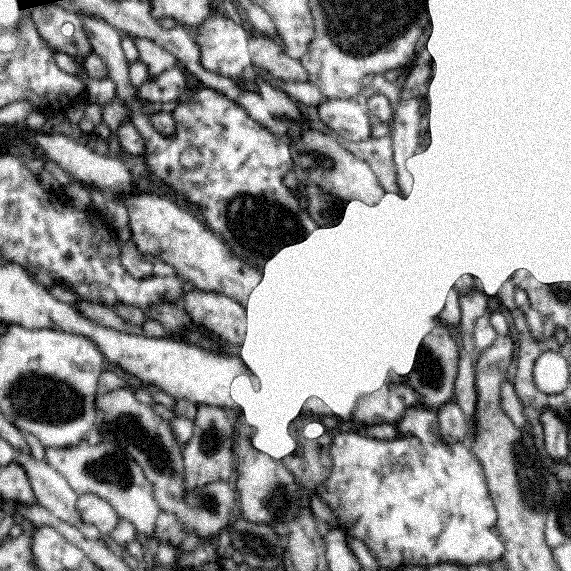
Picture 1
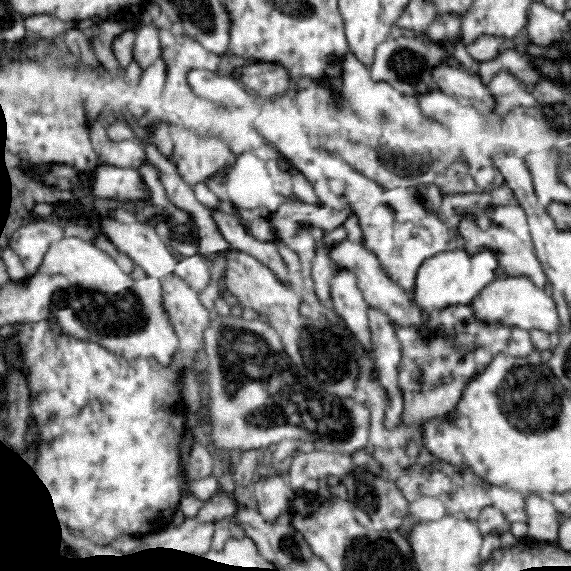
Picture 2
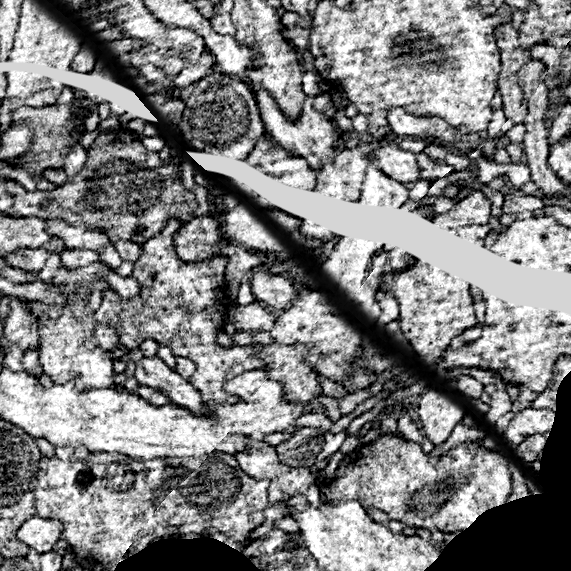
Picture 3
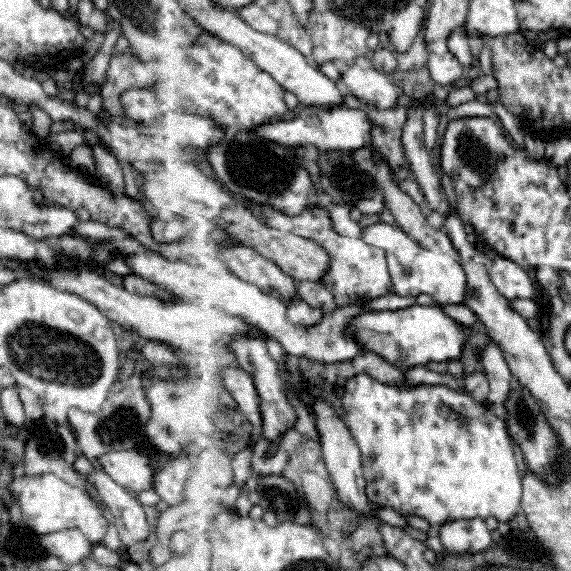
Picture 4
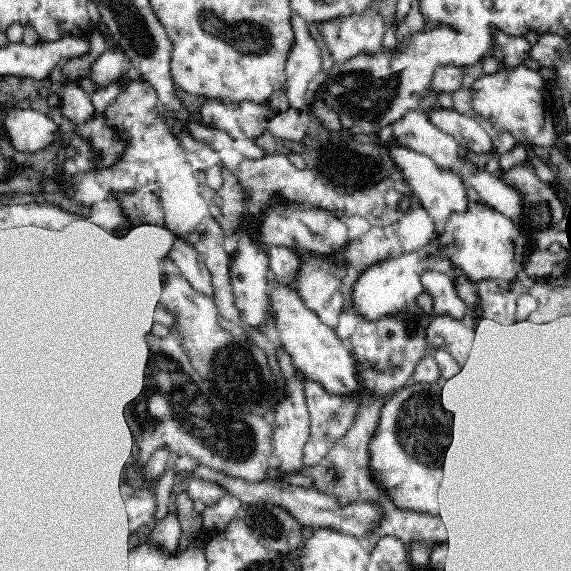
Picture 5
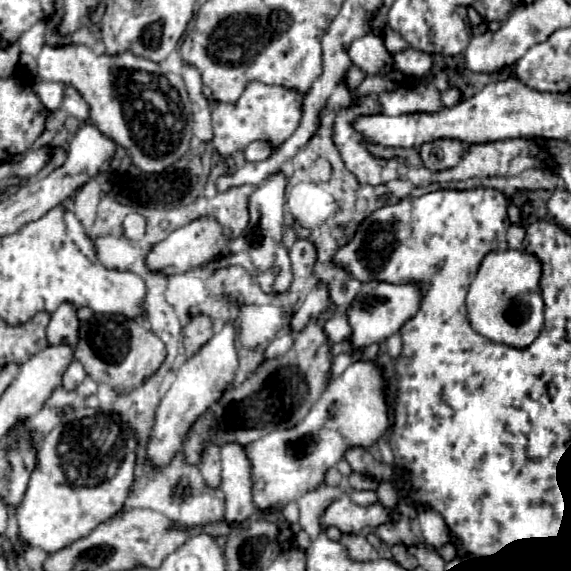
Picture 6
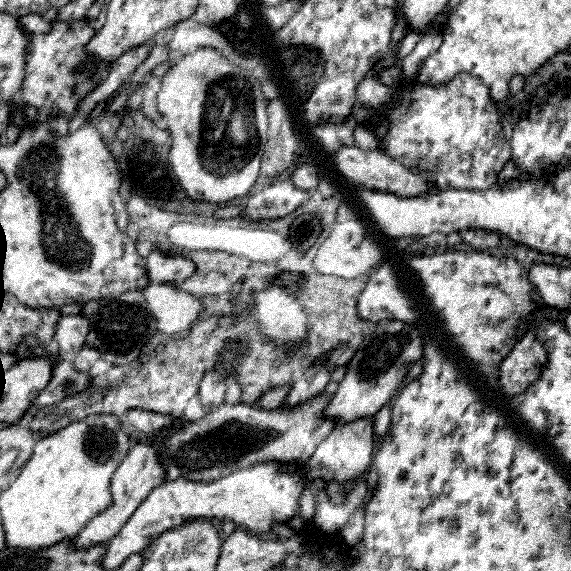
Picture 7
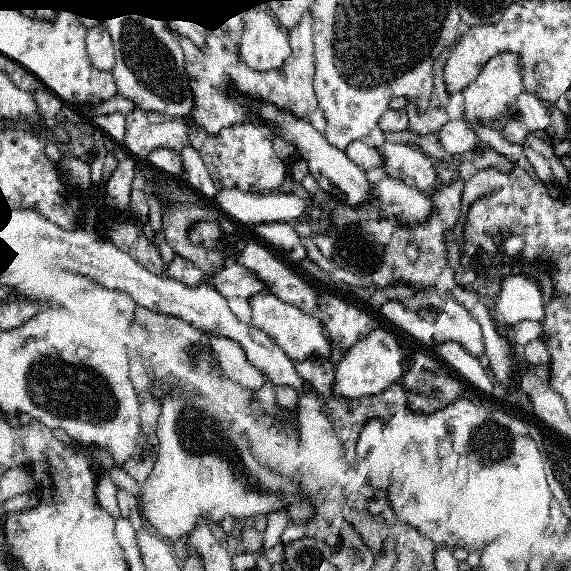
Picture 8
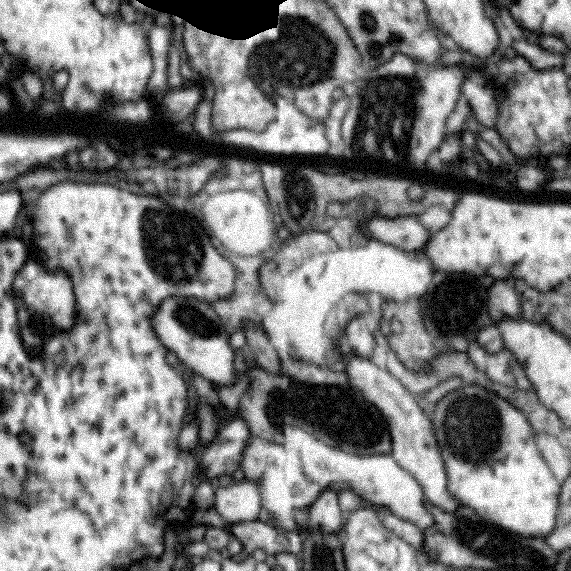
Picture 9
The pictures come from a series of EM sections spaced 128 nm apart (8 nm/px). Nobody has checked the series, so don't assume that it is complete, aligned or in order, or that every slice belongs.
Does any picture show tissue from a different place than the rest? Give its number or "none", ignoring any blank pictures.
3

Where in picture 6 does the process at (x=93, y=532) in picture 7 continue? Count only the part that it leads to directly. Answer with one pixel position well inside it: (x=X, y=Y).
(x=198, y=385)

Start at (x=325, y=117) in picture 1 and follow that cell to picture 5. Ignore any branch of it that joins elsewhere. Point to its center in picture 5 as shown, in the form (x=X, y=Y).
(x=469, y=135)

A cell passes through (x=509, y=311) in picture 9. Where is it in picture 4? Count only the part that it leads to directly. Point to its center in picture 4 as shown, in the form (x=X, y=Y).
(x=419, y=266)

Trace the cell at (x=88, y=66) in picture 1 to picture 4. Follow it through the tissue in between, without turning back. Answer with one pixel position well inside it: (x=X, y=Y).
(x=88, y=15)

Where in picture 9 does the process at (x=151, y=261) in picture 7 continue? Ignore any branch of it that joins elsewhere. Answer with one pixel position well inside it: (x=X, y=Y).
(x=406, y=233)

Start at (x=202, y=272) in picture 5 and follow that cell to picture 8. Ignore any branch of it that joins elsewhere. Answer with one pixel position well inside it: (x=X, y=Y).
(x=181, y=270)

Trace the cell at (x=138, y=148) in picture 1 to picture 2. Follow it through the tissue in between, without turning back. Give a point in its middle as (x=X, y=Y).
(x=205, y=83)

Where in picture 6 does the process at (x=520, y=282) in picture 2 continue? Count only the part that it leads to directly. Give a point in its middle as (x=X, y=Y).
(x=42, y=373)

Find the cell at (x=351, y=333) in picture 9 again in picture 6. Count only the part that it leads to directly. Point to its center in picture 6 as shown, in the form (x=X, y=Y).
(x=195, y=333)

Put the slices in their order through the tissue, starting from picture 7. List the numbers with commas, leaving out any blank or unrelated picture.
7, 9, 6, 5, 2, 8, 4, 1

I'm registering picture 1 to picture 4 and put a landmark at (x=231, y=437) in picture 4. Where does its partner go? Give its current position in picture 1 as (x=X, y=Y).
(x=223, y=497)

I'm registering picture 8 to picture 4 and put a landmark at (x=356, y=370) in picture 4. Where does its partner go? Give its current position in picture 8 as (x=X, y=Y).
(x=364, y=409)

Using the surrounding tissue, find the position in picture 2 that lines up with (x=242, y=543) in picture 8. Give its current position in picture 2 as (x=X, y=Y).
(x=286, y=458)

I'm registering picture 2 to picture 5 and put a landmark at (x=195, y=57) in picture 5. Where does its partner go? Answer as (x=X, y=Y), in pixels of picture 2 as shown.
(x=258, y=33)

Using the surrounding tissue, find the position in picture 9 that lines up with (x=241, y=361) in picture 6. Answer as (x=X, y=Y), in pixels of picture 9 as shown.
(x=314, y=346)

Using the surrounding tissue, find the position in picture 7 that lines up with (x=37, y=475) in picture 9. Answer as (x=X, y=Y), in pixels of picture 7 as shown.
(x=546, y=492)

